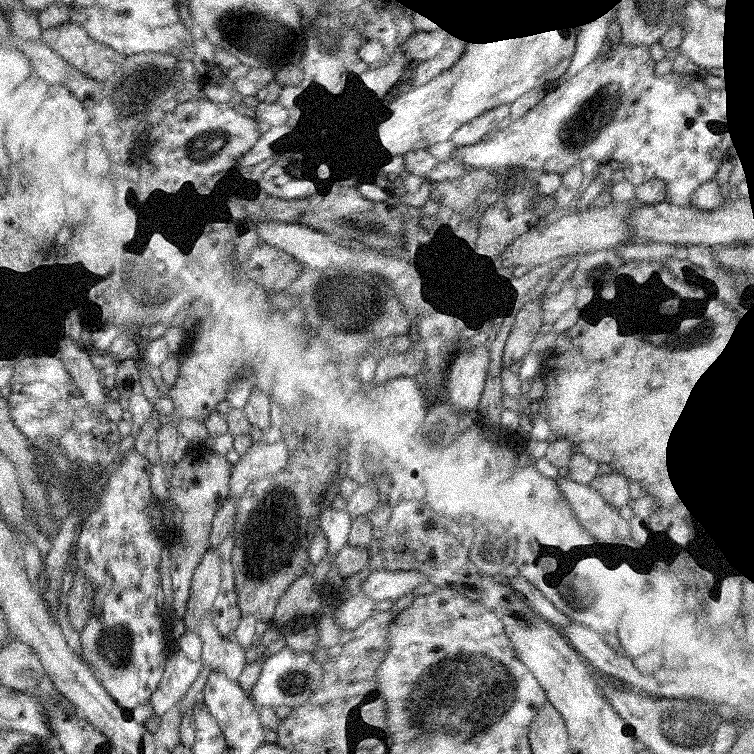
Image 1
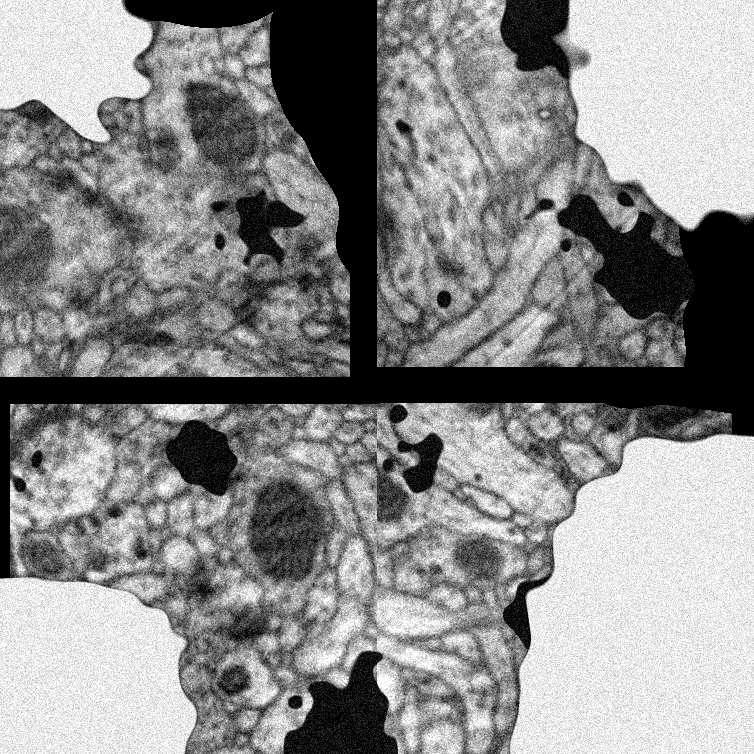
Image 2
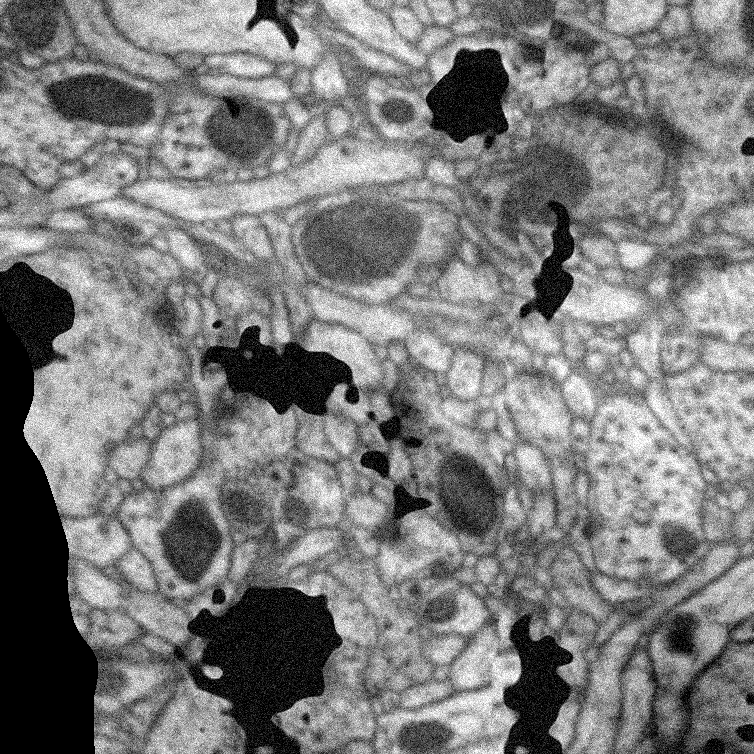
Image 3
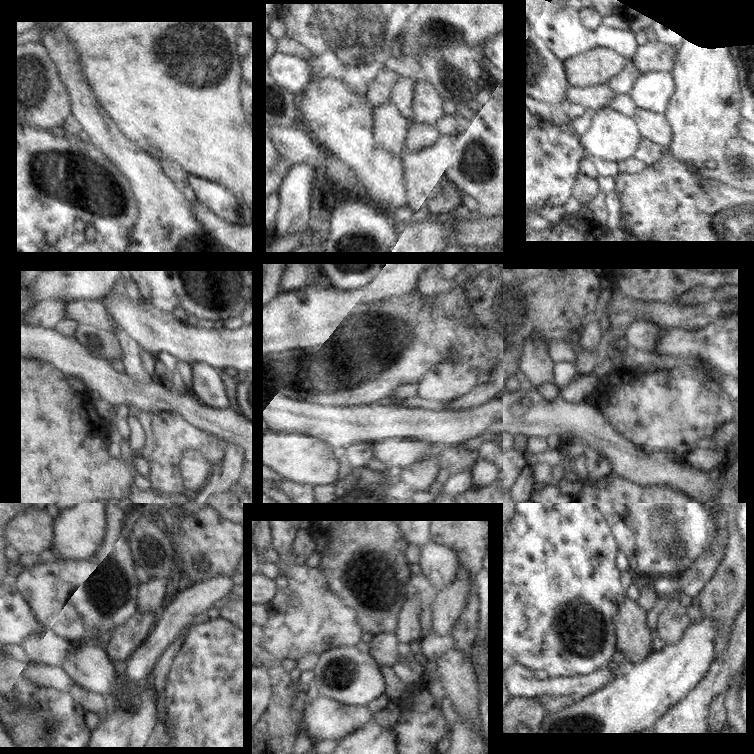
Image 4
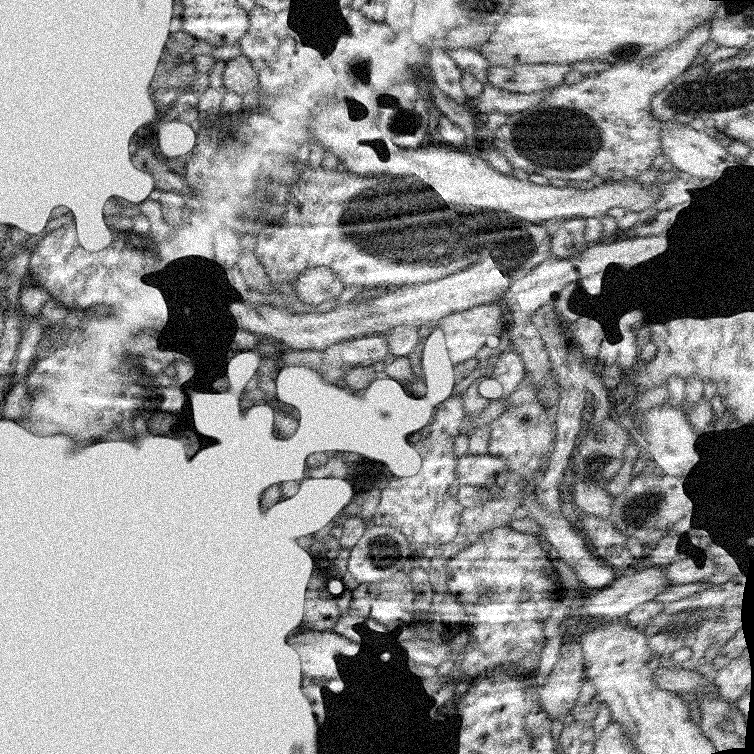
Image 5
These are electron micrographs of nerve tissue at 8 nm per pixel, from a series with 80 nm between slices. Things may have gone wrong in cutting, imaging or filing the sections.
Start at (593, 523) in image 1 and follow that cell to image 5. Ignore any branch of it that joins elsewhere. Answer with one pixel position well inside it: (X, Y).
(663, 436)

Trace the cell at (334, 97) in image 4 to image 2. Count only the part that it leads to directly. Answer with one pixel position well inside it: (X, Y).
(584, 463)

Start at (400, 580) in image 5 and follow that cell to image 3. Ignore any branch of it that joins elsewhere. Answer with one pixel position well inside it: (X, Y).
(442, 650)

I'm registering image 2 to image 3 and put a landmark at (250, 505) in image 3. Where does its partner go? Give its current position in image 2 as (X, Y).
(47, 549)

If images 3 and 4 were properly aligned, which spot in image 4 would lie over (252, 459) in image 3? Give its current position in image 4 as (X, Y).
(166, 513)

